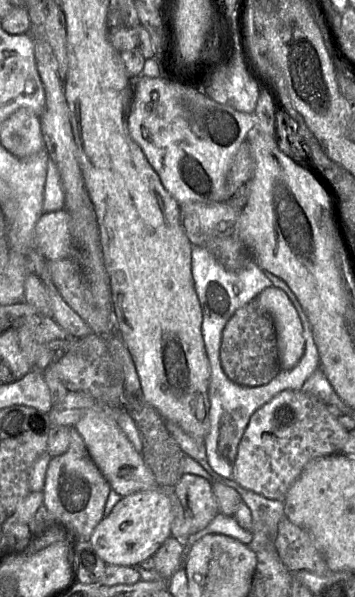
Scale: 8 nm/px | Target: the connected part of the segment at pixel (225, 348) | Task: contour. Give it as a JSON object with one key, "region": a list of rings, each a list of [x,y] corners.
{"region":[[[265,288],[255,300],[239,308],[225,325],[220,360],[225,374],[238,385],[263,386],[280,370],[291,370],[305,352],[303,325],[288,295],[280,288]]]}

